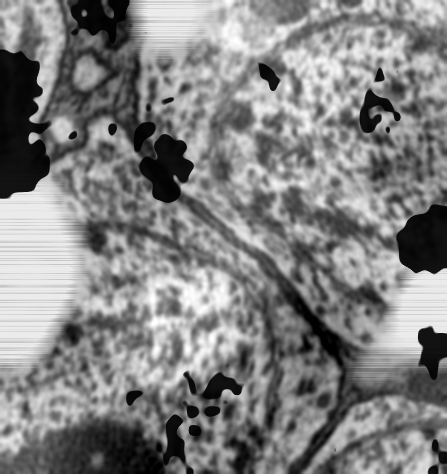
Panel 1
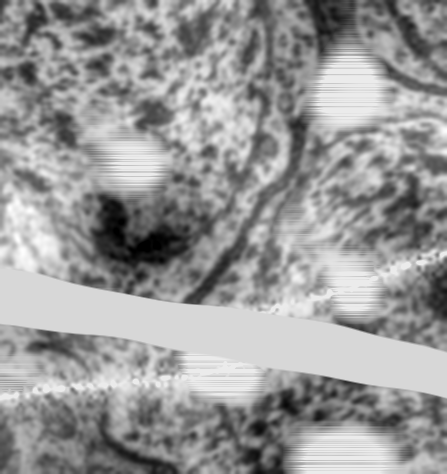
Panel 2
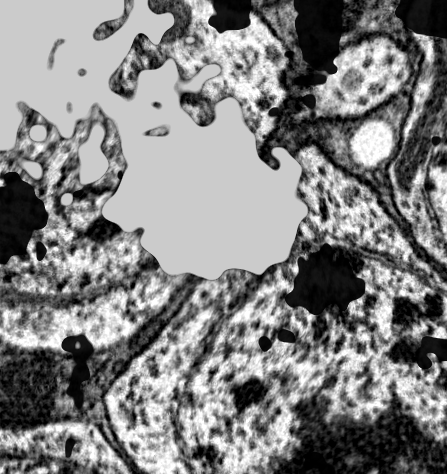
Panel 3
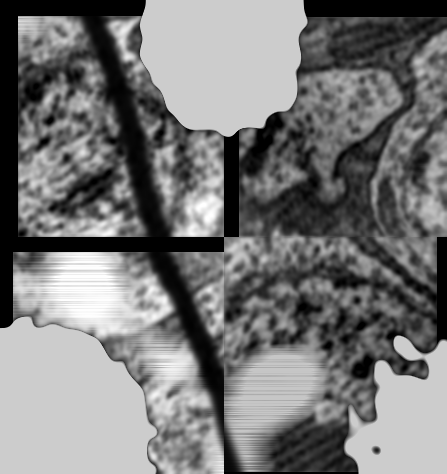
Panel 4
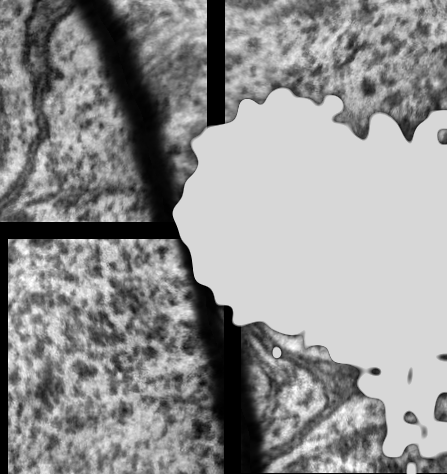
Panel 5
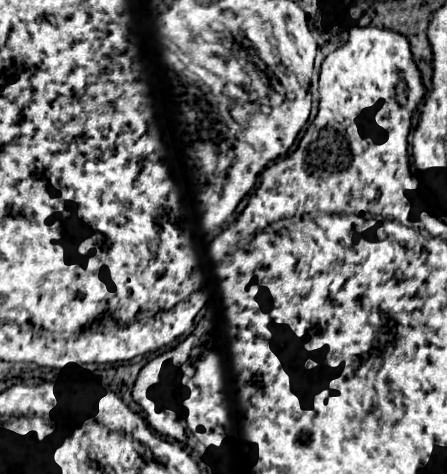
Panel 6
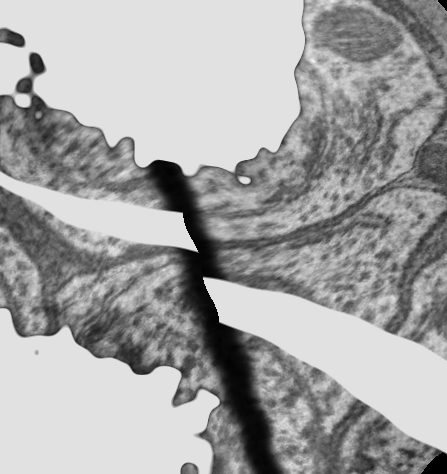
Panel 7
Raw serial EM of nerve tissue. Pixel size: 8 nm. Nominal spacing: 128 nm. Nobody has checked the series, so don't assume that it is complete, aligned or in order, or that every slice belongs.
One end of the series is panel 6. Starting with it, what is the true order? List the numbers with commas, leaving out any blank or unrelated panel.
6, 5, 7, 2, 1, 3, 4

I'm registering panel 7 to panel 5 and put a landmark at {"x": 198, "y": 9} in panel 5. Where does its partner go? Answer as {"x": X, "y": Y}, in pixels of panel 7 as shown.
{"x": 349, "y": 71}

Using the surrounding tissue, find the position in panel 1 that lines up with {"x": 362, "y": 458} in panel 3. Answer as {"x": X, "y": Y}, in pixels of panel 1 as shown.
{"x": 90, "y": 463}

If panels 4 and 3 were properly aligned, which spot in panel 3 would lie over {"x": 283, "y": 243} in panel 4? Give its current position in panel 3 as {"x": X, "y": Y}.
{"x": 315, "y": 226}

